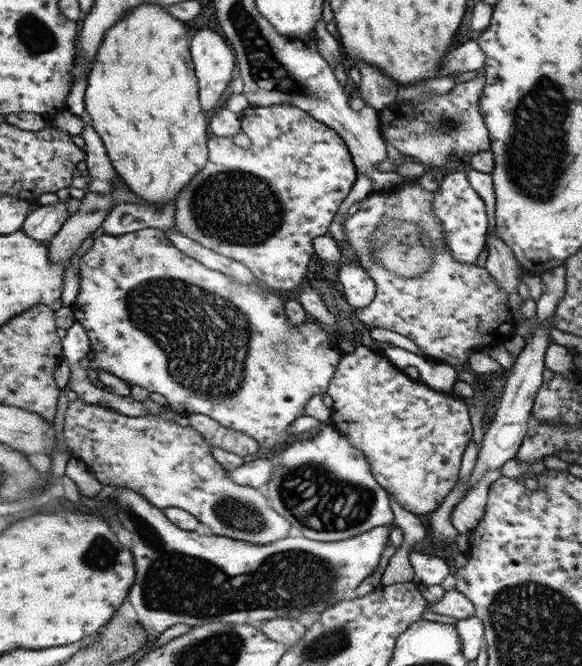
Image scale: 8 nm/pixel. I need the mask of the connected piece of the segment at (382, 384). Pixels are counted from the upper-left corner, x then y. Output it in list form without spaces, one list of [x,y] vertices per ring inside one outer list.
[[[364,345],[356,347],[353,353],[342,353],[339,367],[334,375],[332,375],[332,380],[330,380],[326,393],[329,394],[333,400],[331,406],[331,424],[336,427],[342,435],[346,435],[348,441],[350,441],[356,449],[360,449],[360,451],[366,455],[366,461],[368,461],[368,465],[370,465],[370,471],[372,471],[372,475],[374,475],[378,484],[386,489],[386,492],[392,495],[394,500],[408,512],[420,515],[435,511],[459,482],[462,457],[464,456],[466,447],[468,447],[473,438],[472,422],[470,420],[468,407],[463,398],[455,395],[453,392],[436,391],[420,380],[411,379],[404,372],[396,369],[389,362],[388,358]]]

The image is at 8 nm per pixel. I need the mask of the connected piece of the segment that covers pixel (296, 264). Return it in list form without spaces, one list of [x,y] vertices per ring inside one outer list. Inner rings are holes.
[[[273,105],[264,107],[250,106],[240,113],[241,115],[241,132],[248,135],[251,140],[250,154],[252,158],[244,156],[244,149],[236,146],[231,138],[222,138],[220,136],[212,135],[208,140],[209,150],[211,150],[211,158],[207,166],[200,170],[198,174],[191,180],[190,184],[186,186],[178,194],[175,201],[175,226],[177,230],[188,238],[200,242],[202,246],[221,254],[222,256],[236,260],[244,266],[250,268],[250,272],[258,281],[264,282],[265,286],[270,286],[277,290],[294,290],[300,284],[306,281],[306,272],[310,258],[315,254],[314,246],[312,246],[312,239],[320,236],[329,235],[328,228],[333,222],[333,217],[336,214],[342,201],[348,196],[348,192],[356,182],[357,169],[353,164],[351,153],[344,139],[336,130],[325,126],[323,123],[313,120],[306,112],[300,108],[289,105]]]

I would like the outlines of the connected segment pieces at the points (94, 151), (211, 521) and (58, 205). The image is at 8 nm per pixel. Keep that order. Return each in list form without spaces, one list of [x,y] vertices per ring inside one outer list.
[[[89,122],[80,136],[85,140],[85,161],[90,176],[87,192],[94,192],[94,194],[111,193],[117,172],[112,167],[100,135],[94,131]]]
[[[82,399],[67,404],[64,420],[62,432],[71,456],[84,461],[91,468],[96,479],[107,487],[107,491],[113,487],[136,490],[158,509],[180,507],[195,515],[199,522],[207,524],[214,534],[240,538],[246,542],[272,543],[284,538],[290,530],[290,524],[268,506],[263,490],[242,486],[232,478],[228,478],[224,466],[216,462],[216,458],[212,456],[211,445],[190,425],[182,427],[176,422],[152,414],[129,417],[110,407],[84,403]]]
[[[70,197],[59,200],[54,204],[35,205],[28,213],[26,221],[23,223],[23,232],[40,242],[50,241],[67,222],[69,218]]]

